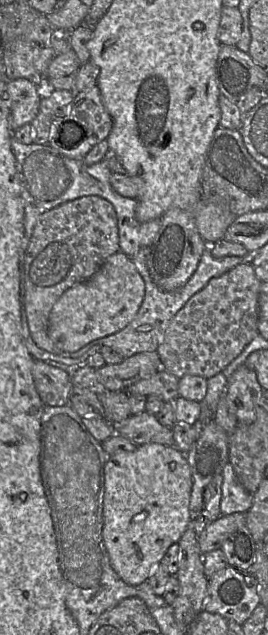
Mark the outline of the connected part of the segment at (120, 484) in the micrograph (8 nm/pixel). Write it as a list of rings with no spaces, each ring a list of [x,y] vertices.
[[[148,443],[137,446],[137,448],[131,452],[121,452],[119,454],[109,455],[104,468],[102,538],[112,568],[128,585],[136,586],[145,582],[153,572],[154,568],[161,563],[161,560],[167,552],[168,548],[172,544],[178,543],[180,541],[180,538],[182,537],[192,520],[192,515],[189,509],[191,490],[192,475],[186,455],[179,451],[175,446],[164,446],[158,443]]]

